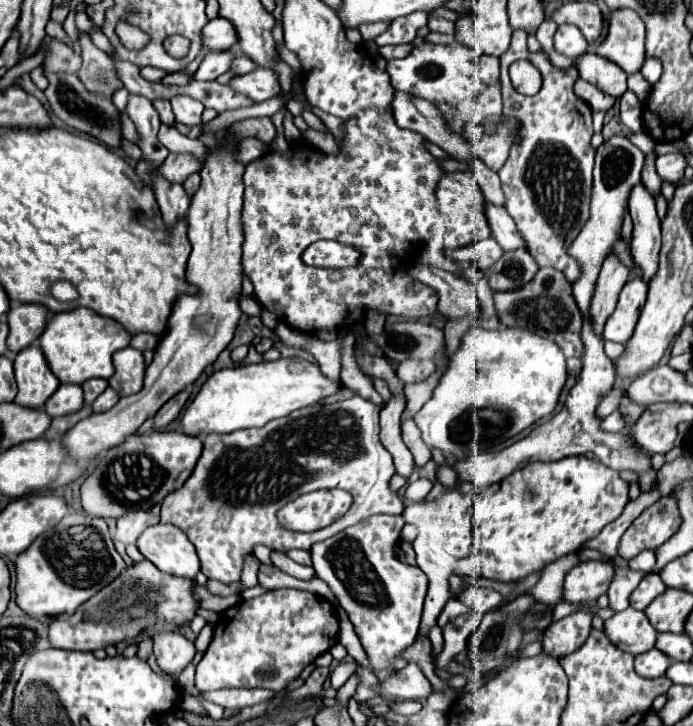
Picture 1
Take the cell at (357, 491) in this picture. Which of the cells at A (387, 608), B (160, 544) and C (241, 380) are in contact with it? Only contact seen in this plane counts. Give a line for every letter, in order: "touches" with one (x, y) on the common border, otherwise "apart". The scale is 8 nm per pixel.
A: touches (356, 523)
B: touches (188, 539)
C: touches (263, 425)

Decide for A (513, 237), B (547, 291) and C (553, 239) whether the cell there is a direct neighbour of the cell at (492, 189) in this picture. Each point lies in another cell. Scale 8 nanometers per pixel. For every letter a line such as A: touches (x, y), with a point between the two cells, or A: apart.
A: touches (493, 203)
B: apart
C: touches (501, 188)

